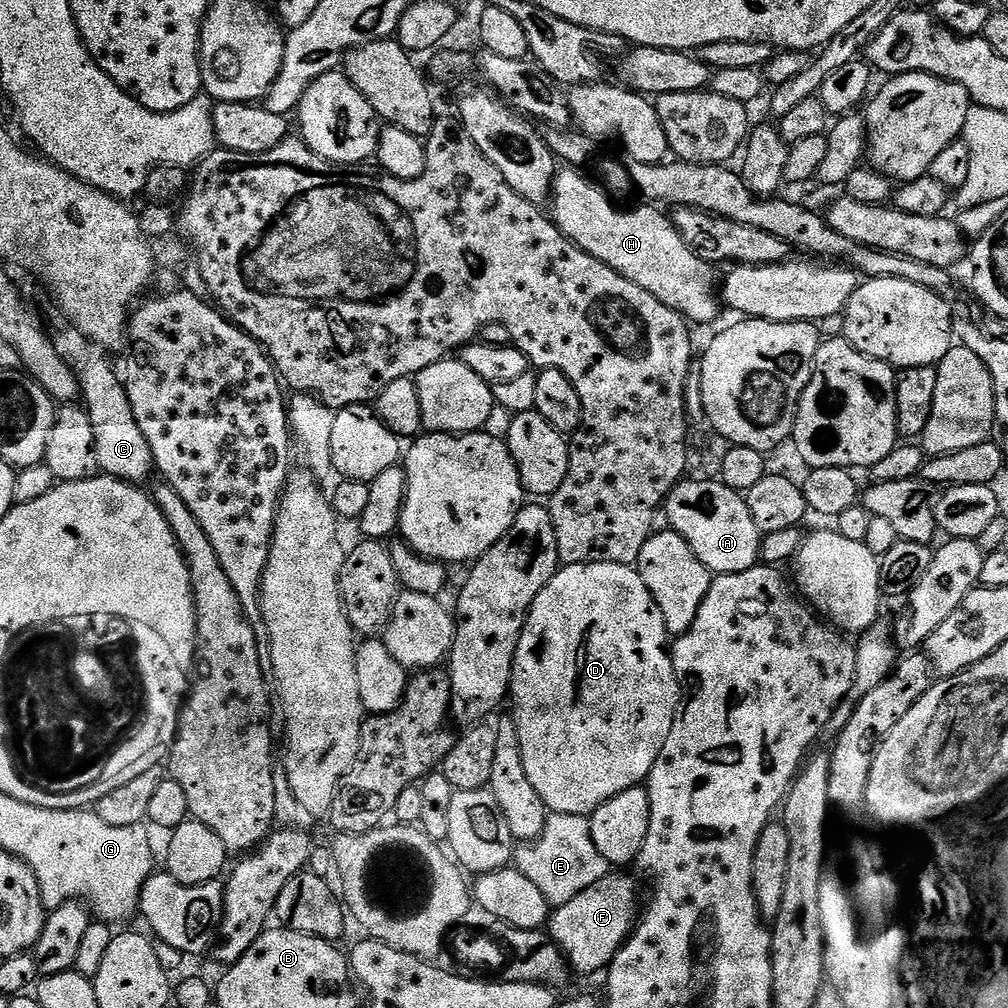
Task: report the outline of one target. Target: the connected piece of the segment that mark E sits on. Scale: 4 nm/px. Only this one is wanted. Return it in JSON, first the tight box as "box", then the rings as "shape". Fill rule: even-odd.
{"box":[514,812,610,909],"shape":[[[557,812],[549,815],[538,839],[521,843],[515,849],[514,866],[526,878],[530,878],[538,890],[542,890],[553,909],[578,898],[582,890],[590,890],[594,882],[610,872],[606,858],[602,858],[602,854],[598,854],[598,846],[594,846],[589,817]]]}

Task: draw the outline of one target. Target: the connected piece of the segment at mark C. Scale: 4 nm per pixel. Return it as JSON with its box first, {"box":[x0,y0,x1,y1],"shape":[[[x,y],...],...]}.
{"box":[79,360,154,485],"shape":[[[92,360],[84,369],[79,369],[80,391],[82,393],[83,407],[88,410],[88,417],[94,426],[94,442],[96,453],[100,463],[100,472],[105,476],[113,476],[116,480],[124,480],[128,484],[143,485],[148,475],[153,475],[154,465],[152,462],[152,451],[146,442],[146,434],[138,426],[134,418],[134,410],[130,406],[128,390],[119,371],[115,372],[104,360]]]}

